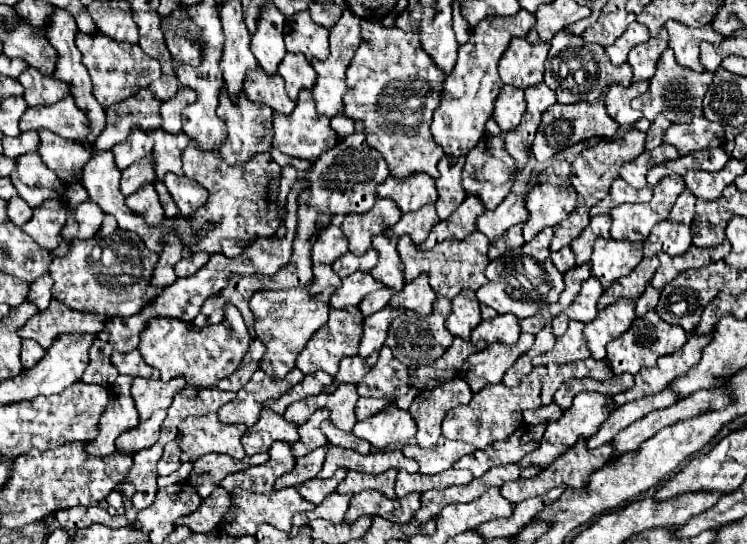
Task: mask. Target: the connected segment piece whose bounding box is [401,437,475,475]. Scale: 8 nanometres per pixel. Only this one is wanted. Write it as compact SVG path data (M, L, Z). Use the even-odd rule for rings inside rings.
M441 437L433 449L419 449L417 445L405 445L401 451L405 457L411 457L419 463L421 475L435 475L445 469L451 469L451 465L457 459L473 453L475 447L463 441L447 441L445 437Z

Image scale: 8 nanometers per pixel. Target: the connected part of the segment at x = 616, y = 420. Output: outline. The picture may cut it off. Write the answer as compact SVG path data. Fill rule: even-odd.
M667 387L667 389L663 389L663 393L655 393L651 397L643 397L639 401L631 401L631 403L627 403L627 405L615 409L615 411L611 411L607 421L599 427L599 431L593 437L587 439L587 449L595 449L595 447L601 447L601 445L609 443L619 431L623 431L631 423L643 419L651 411L659 411L659 409L669 407L675 401L677 401L675 393Z

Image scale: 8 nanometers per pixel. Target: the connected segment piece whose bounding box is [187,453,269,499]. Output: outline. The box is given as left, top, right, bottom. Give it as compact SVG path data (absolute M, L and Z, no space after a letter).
M209 453L207 457L201 457L199 461L193 463L193 471L187 477L187 483L197 491L197 495L201 499L205 499L213 493L213 489L227 475L237 473L237 471L251 467L251 465L263 465L267 461L269 461L267 453L257 453L253 457L245 457L243 461L231 461L231 457L223 457L219 453L217 455Z

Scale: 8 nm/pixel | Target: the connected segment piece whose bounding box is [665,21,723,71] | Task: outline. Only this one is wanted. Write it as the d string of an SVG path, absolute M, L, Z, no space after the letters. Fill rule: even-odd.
M667 21L665 29L669 31L669 47L675 53L675 61L693 71L703 71L703 67L699 63L699 43L701 41L721 43L723 41L723 37L719 37L719 33L715 33L711 29L711 25L687 29L685 25Z

